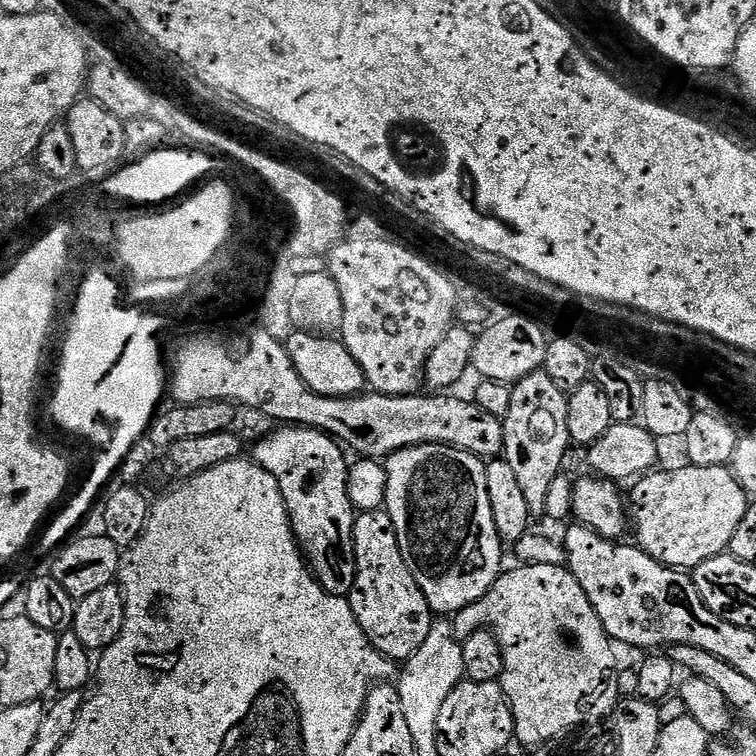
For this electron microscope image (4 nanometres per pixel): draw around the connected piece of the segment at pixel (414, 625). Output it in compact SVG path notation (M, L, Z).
M386 510L360 512L354 526L356 581L350 593L354 618L377 650L393 662L409 660L426 642L434 623L432 607L402 558L394 522Z

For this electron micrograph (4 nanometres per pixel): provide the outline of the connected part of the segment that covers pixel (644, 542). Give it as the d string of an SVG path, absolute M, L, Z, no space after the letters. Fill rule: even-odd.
M683 466L684 468L676 468L673 472L658 472L653 471L651 474L645 475L639 481L640 485L633 490L632 496L630 492L630 516L634 521L634 532L636 528L635 543L646 554L650 554L658 562L662 562L667 568L679 568L681 570L693 570L699 567L700 564L712 559L720 553L727 553L729 551L734 534L738 530L738 526L742 522L744 515L748 512L750 507L749 493L745 492L744 487L736 480L736 475L732 473L731 467L725 466L719 468L718 466L702 466L701 468L694 468L691 466Z

